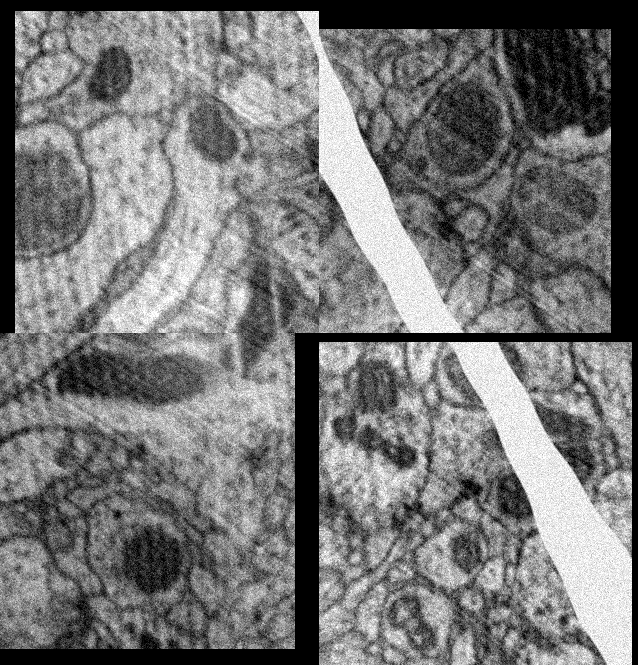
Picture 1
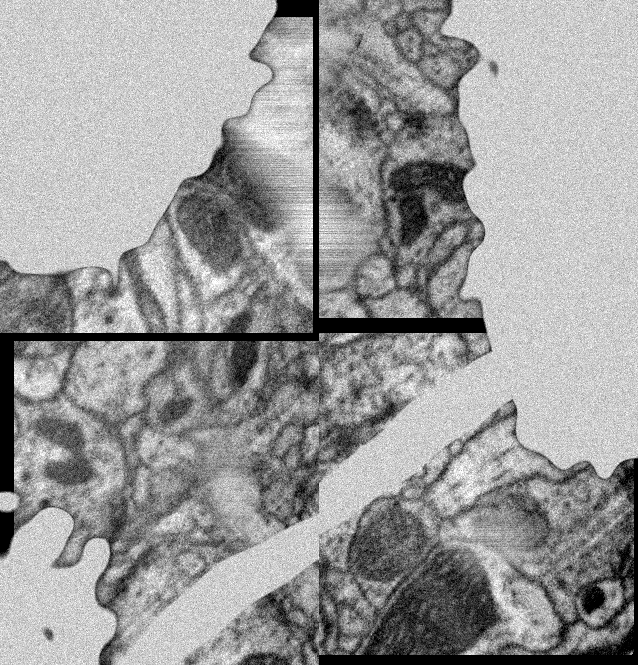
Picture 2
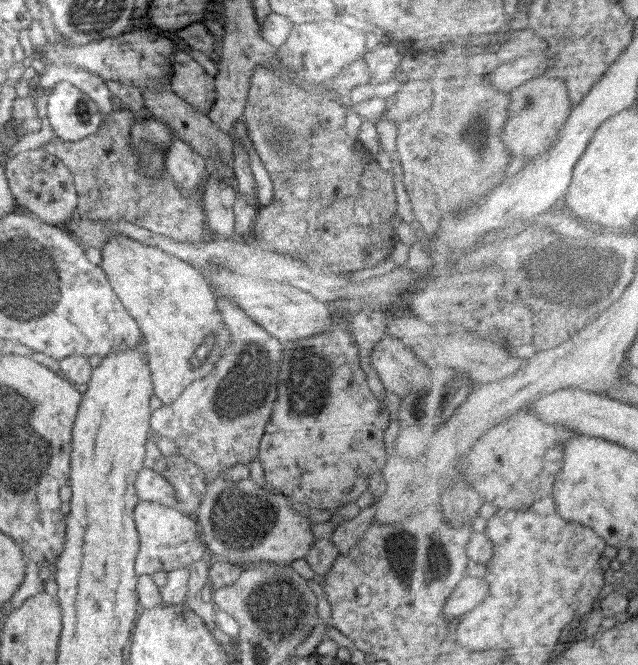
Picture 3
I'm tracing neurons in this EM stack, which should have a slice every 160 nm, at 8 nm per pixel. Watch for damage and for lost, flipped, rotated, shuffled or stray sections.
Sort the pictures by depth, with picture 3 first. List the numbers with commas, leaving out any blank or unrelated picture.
3, 1, 2

